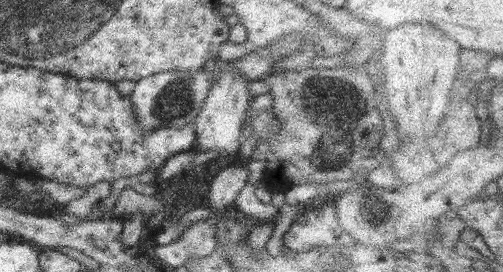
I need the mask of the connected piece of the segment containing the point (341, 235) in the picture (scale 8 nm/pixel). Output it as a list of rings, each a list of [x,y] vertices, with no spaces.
[[[331,206],[299,214],[295,223],[283,235],[283,248],[290,254],[306,253],[315,246],[333,246],[333,244],[353,246],[355,239],[339,226],[335,210]]]

